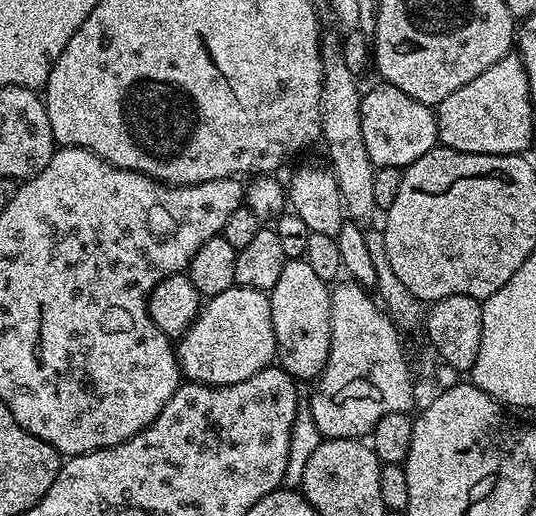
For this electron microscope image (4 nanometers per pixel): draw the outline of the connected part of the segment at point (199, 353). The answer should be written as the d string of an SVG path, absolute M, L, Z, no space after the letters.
M233 285L225 292L206 299L195 323L177 342L177 361L184 379L205 382L209 386L232 386L258 370L272 365L275 353L275 336L271 319L271 300L264 291L251 290L247 286Z

